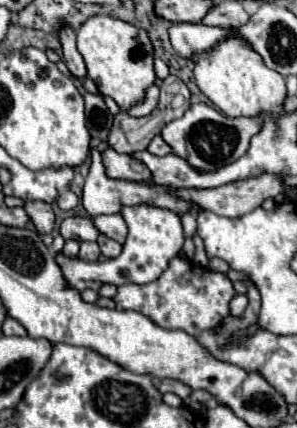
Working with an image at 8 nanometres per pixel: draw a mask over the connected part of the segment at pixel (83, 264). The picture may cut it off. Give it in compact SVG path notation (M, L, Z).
M136 205L136 207L122 207L122 217L128 225L128 239L122 247L122 253L116 259L106 259L106 261L96 261L88 263L82 259L68 259L62 253L56 255L58 265L62 267L64 279L70 283L70 287L84 291L84 289L100 289L104 283L112 283L116 287L126 285L126 283L152 283L164 269L168 269L168 261L180 255L182 245L184 245L184 233L182 233L182 221L176 213L158 209L158 207L148 207L148 205Z

